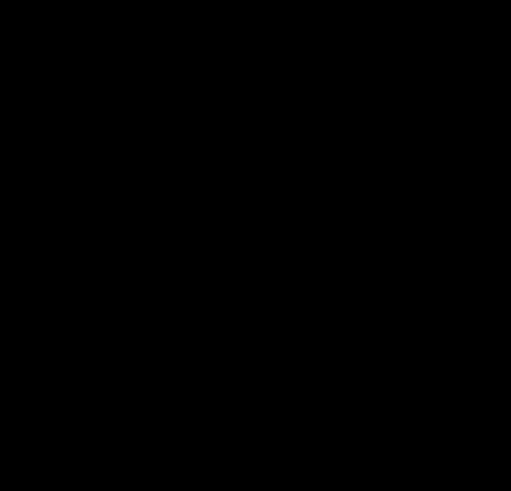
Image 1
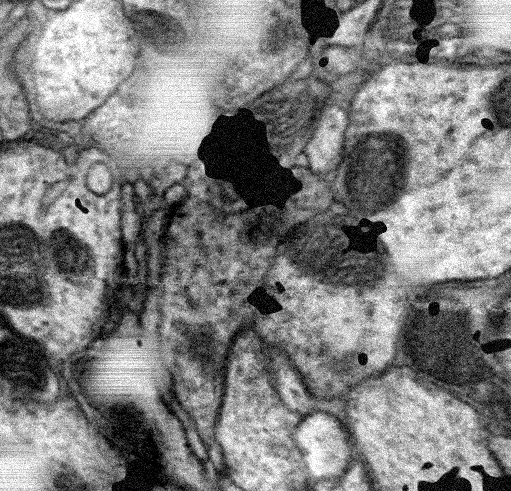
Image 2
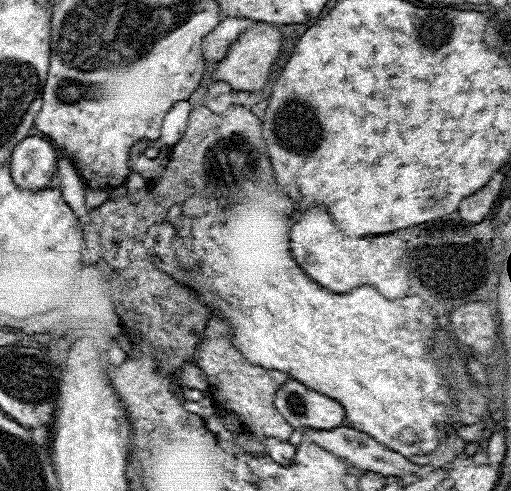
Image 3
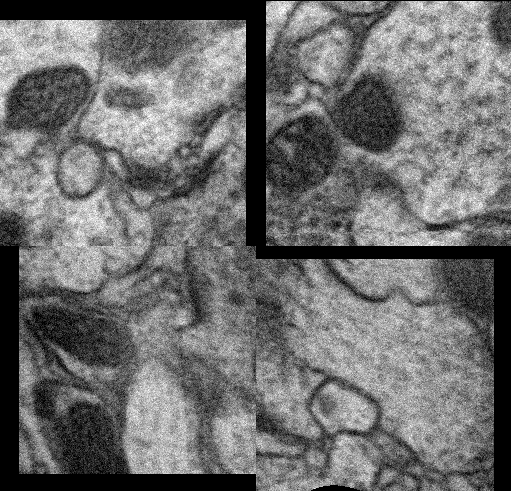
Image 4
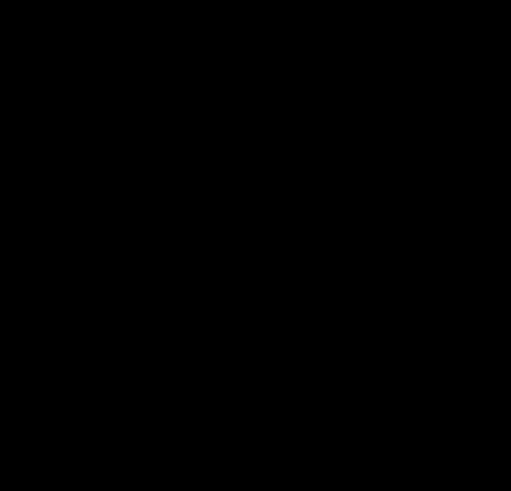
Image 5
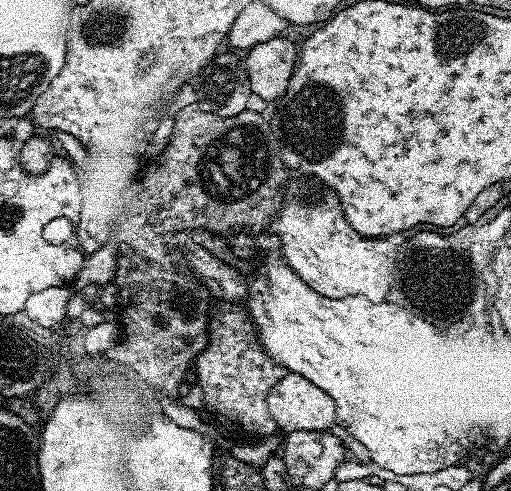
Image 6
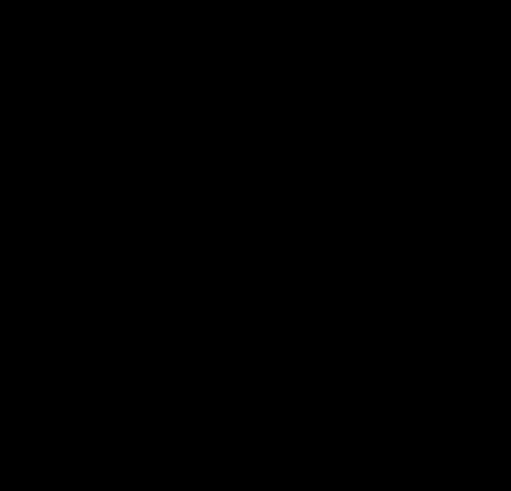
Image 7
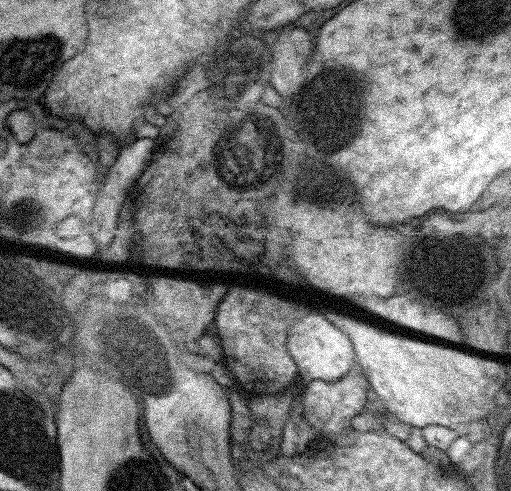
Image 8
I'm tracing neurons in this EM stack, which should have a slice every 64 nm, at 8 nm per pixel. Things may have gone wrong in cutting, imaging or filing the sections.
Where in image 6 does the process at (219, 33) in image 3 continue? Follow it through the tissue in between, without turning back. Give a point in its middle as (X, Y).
(257, 23)

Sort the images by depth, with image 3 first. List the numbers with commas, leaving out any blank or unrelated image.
3, 4, 6, 8, 2

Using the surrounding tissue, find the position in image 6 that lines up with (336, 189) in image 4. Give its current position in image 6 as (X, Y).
(271, 199)

